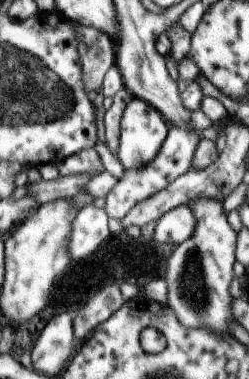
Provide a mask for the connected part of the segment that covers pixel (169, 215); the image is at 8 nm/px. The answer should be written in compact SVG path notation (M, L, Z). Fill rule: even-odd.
M180 204L166 213L163 213L156 221L151 238L164 245L174 243L178 245L193 234L194 216L186 204Z

